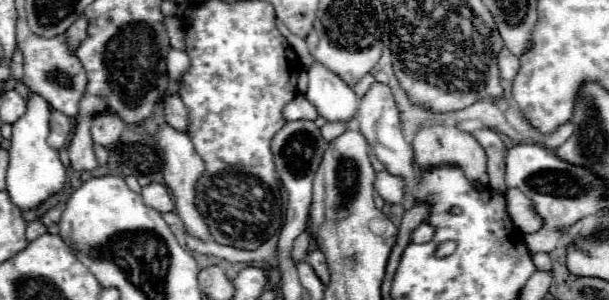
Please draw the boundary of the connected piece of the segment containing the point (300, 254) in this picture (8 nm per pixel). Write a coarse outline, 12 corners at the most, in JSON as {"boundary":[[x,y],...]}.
{"boundary":[[307,232],[295,238],[293,256],[295,262],[305,260],[309,248]]}

